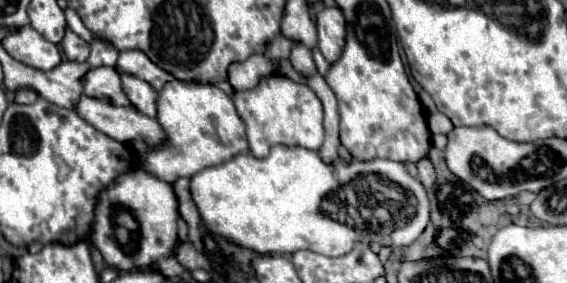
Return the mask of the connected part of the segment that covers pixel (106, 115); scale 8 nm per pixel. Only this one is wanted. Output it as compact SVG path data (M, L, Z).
M83 95L75 111L81 119L119 143L129 145L131 141L141 139L149 145L149 149L155 147L155 143L163 143L159 123L155 123L155 119L149 115L139 115L139 111L133 107L115 107L109 101Z

